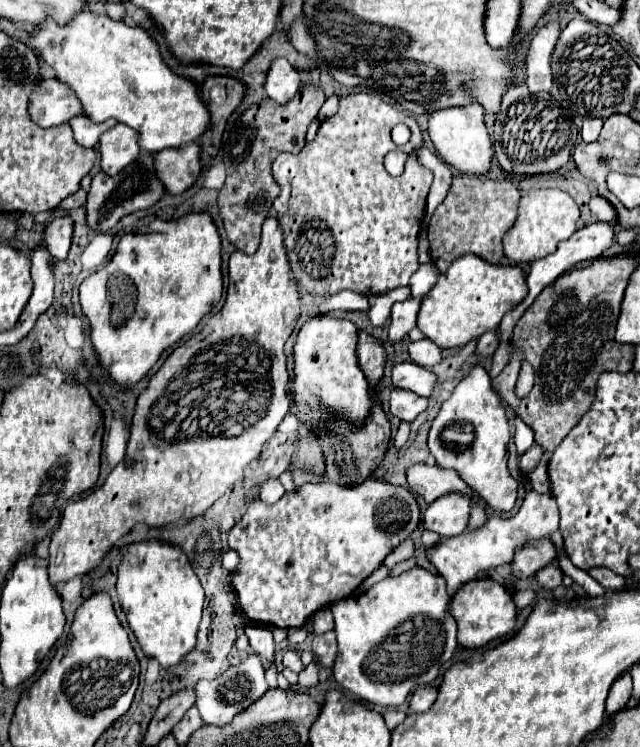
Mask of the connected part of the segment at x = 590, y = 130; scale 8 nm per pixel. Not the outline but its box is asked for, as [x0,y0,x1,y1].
[581,119,603,143]

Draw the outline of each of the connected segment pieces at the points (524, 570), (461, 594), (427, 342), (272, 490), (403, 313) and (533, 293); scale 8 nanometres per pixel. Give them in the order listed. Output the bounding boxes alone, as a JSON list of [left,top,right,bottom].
[[511,539,555,579],[447,577,517,649],[409,339,443,369],[259,477,285,505],[389,299,421,343],[513,219,617,315]]

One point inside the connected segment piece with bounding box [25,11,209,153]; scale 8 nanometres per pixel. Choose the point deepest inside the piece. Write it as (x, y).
(115, 70)

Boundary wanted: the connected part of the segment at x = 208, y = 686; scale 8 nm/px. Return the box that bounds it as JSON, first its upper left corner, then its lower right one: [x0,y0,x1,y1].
[193,655,269,727]

